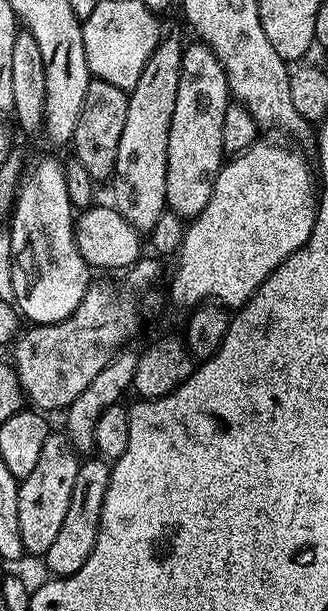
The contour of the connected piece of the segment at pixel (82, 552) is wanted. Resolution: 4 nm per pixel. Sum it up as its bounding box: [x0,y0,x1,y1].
[42,458,110,578]

